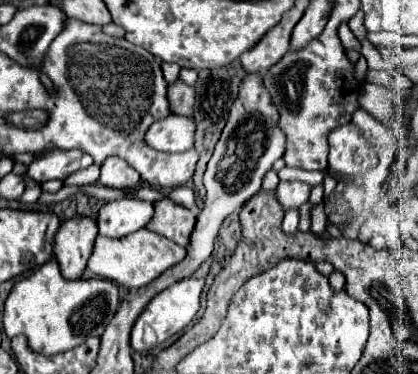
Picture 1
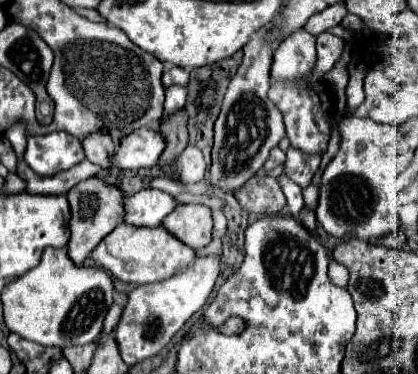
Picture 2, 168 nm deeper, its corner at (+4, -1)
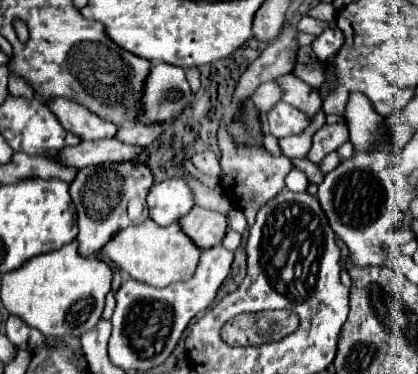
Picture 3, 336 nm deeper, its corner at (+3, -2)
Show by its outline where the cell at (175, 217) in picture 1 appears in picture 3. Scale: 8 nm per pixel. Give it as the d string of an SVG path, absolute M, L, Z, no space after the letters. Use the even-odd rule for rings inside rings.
M194 206L186 216L180 218L178 222L188 238L200 248L212 248L222 242L224 232L226 232L226 216L214 210L206 210L200 206Z

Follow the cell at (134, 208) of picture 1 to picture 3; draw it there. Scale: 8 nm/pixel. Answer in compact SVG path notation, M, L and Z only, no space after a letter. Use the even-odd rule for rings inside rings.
M180 176L154 184L148 192L148 218L158 226L170 226L172 222L178 222L192 206L192 192L186 180Z

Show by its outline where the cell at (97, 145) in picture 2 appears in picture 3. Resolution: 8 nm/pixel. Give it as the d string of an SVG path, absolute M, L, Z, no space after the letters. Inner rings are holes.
M56 98L50 102L48 108L56 114L60 124L74 136L80 136L82 142L112 138L116 134L116 126L112 122L98 118L96 114L92 114L90 110L72 100Z

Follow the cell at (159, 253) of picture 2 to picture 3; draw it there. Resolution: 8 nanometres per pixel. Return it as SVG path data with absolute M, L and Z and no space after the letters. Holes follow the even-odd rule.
M144 220L138 226L130 226L126 230L120 230L102 248L102 256L108 258L118 270L126 272L130 278L134 278L138 282L146 282L156 288L162 288L162 286L166 288L172 282L192 278L198 258L200 258L200 250L182 232L182 228L178 224L170 224L170 226L162 228L162 226L154 224L152 220Z

